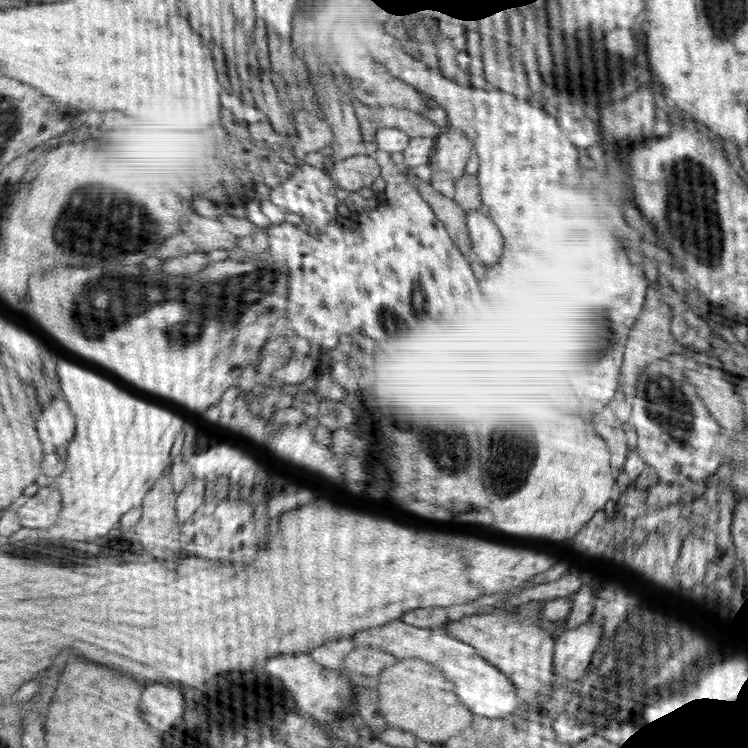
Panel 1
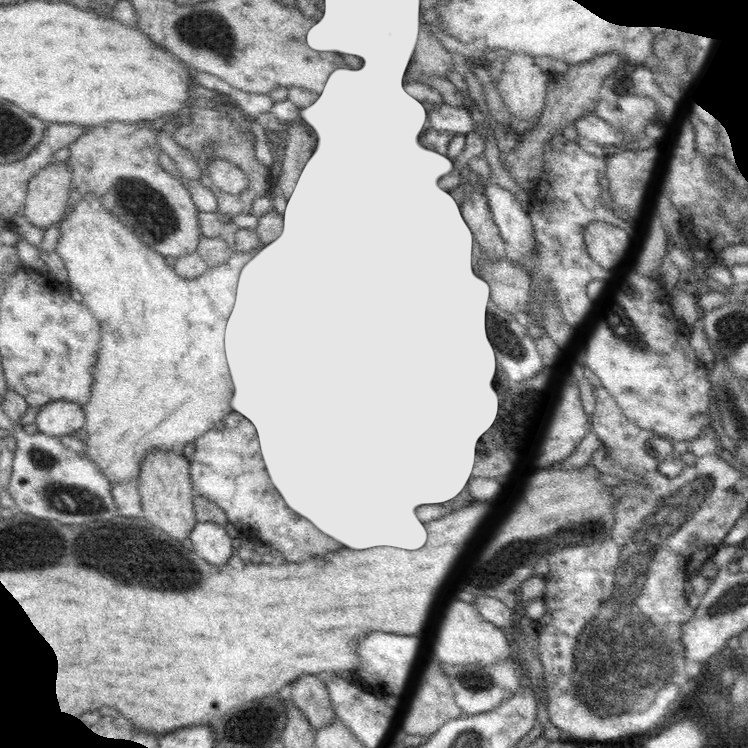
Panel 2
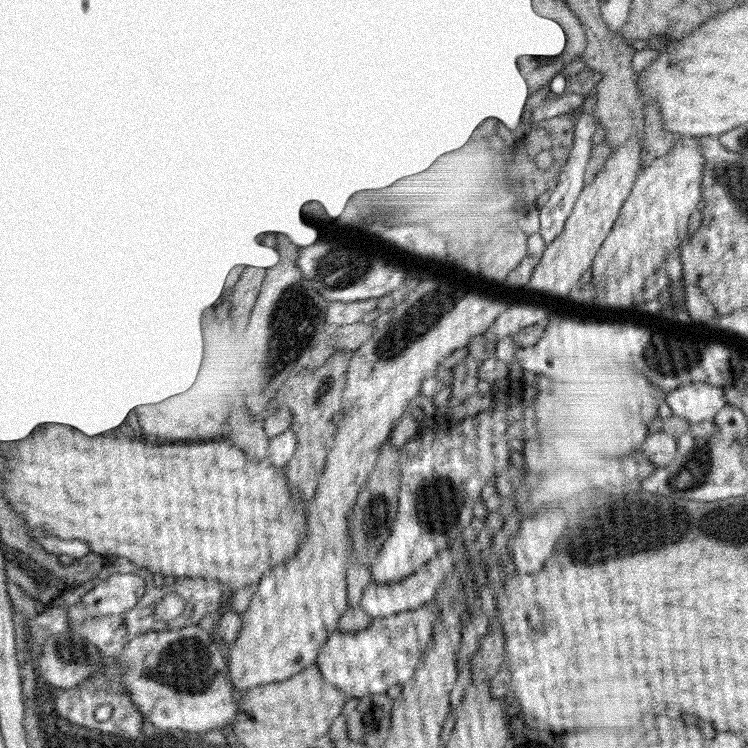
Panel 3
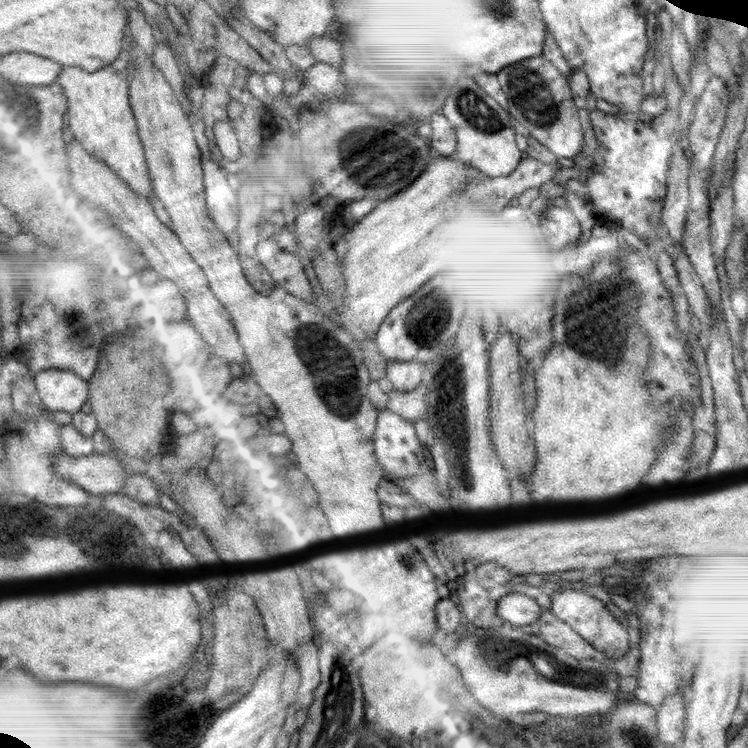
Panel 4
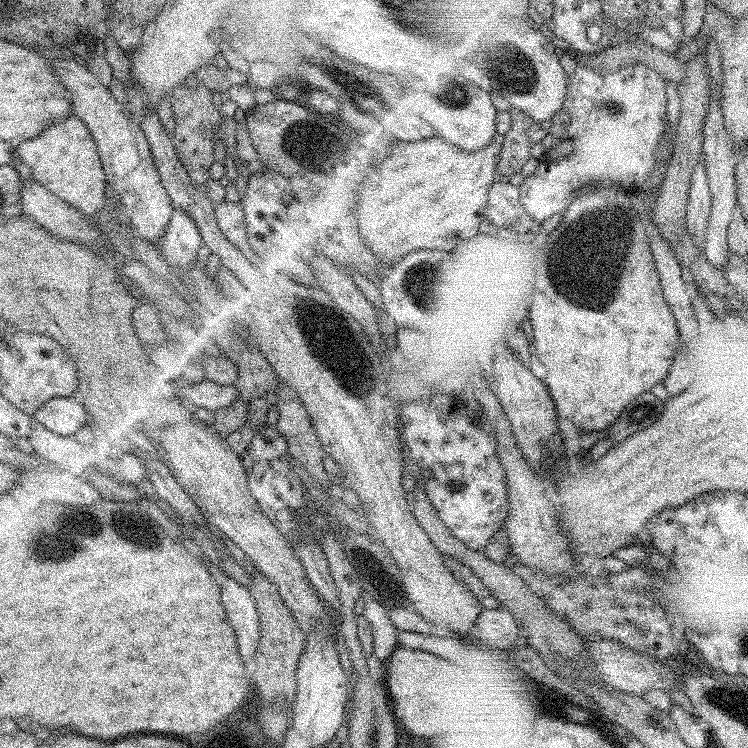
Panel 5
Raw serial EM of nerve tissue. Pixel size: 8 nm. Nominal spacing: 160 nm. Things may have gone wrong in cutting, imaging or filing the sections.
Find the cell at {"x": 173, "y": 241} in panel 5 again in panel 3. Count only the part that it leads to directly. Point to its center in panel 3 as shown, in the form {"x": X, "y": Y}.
{"x": 551, "y": 217}

